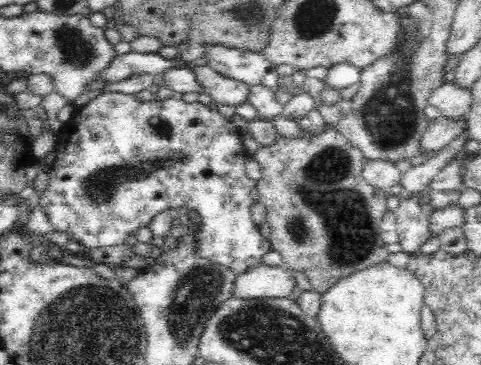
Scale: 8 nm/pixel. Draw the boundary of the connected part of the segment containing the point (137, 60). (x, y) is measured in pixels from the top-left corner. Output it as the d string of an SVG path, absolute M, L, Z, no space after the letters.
M129 51L122 55L115 55L112 65L104 75L100 75L100 80L106 83L118 82L132 75L152 74L155 77L162 77L168 71L182 67L184 63L178 58L164 59L158 52L156 53L138 53Z

